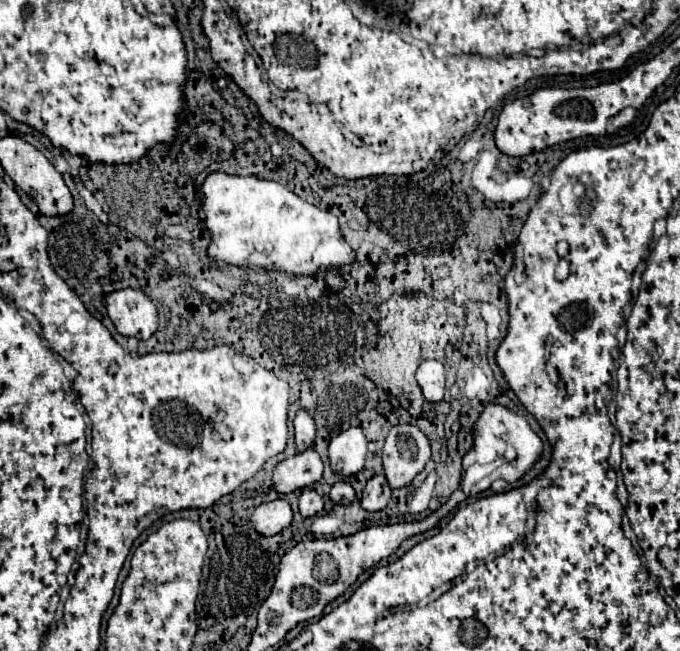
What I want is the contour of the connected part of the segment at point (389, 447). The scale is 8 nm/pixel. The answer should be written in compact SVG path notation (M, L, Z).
M396 425L390 429L384 449L382 463L384 475L392 489L408 485L430 461L430 441L414 425Z

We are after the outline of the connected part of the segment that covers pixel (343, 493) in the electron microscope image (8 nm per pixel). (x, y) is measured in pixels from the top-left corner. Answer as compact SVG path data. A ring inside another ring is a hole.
M342 481L342 483L332 485L330 499L332 499L332 503L336 503L336 505L350 505L350 503L356 499L356 493L354 493L354 489L352 489L350 483L344 483L344 481Z

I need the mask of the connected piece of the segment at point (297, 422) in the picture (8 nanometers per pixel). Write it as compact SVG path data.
M304 409L296 413L294 417L294 437L296 437L296 453L306 451L316 435L316 425L310 413L306 413Z

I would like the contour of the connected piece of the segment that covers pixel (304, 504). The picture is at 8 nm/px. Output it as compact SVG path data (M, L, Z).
M308 487L308 489L302 489L298 507L300 507L300 513L302 513L304 519L306 517L314 517L314 515L318 515L324 509L324 499L314 489Z

